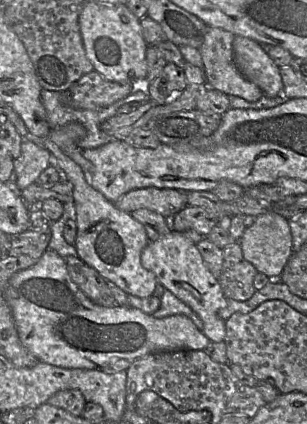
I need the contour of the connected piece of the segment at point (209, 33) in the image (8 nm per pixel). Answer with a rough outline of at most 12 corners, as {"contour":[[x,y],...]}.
{"contour":[[207,27],[199,51],[206,85],[258,101],[234,61],[235,35]]}

